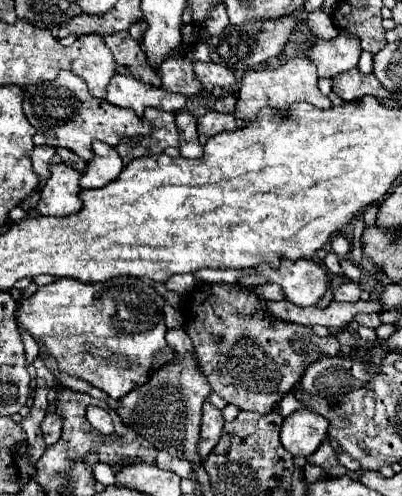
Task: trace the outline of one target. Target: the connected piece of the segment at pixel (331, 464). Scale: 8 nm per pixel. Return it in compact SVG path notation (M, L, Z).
M324 440L320 444L320 448L312 456L308 456L308 464L314 464L314 466L320 466L322 470L326 470L328 478L350 476L354 480L354 472L350 472L348 468L344 468L344 466L338 464L338 458L334 456L334 450L330 446L330 440Z

